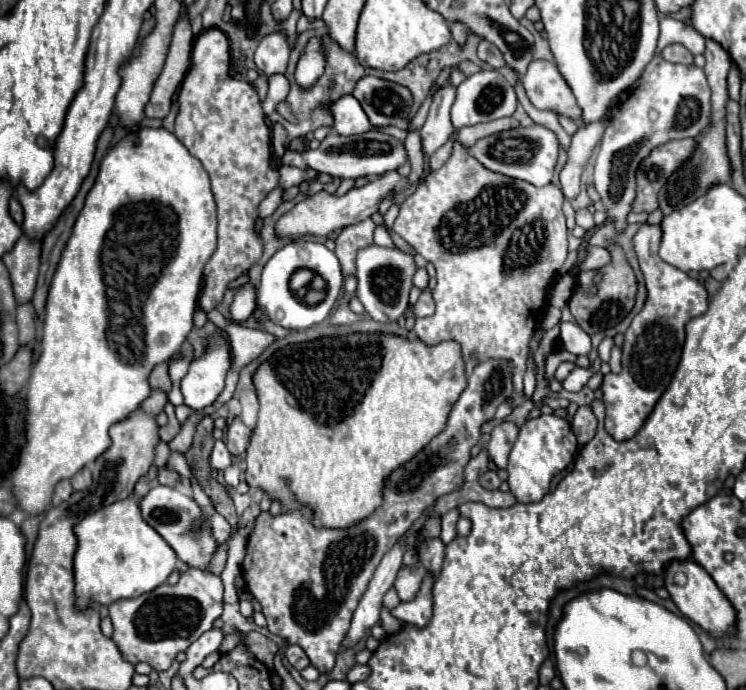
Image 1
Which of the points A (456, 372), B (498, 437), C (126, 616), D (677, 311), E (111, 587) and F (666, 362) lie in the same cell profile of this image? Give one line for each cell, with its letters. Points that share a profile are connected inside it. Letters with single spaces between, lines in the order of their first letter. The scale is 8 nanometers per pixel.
A
B
C
D F
E

